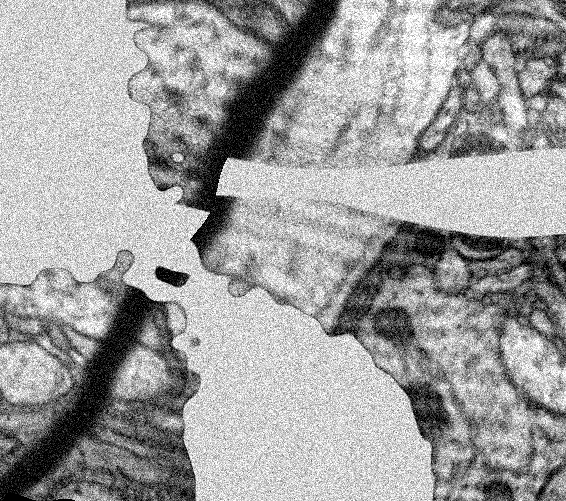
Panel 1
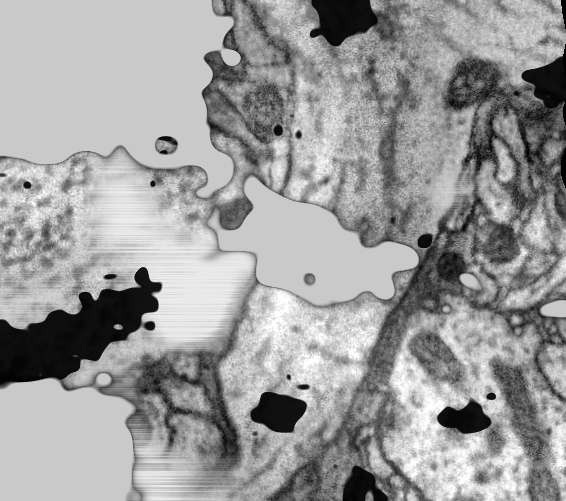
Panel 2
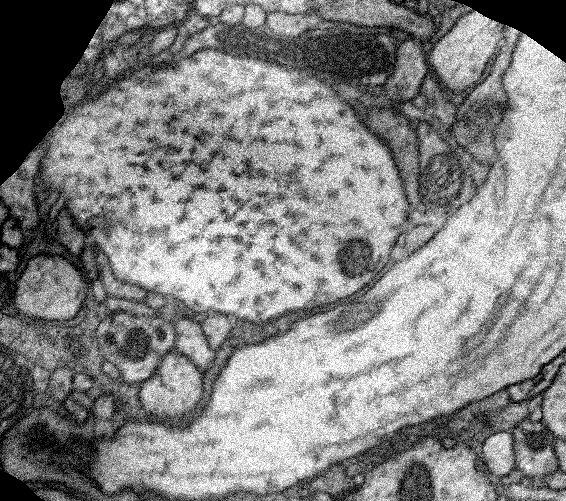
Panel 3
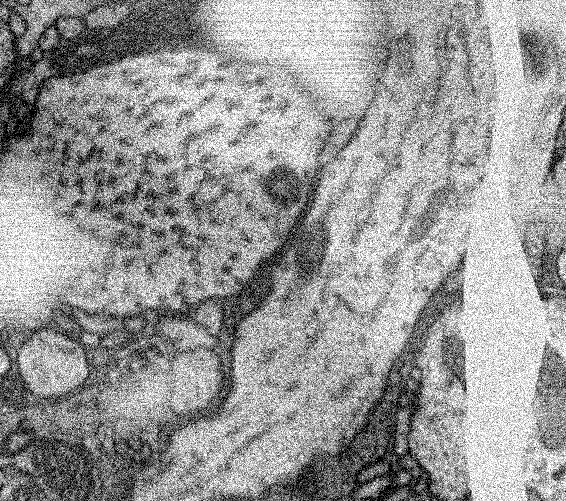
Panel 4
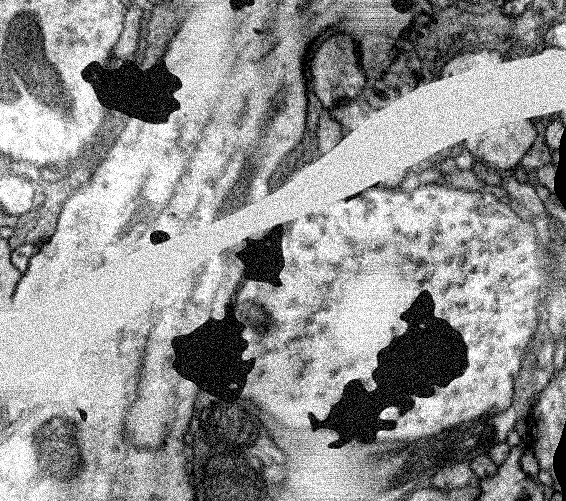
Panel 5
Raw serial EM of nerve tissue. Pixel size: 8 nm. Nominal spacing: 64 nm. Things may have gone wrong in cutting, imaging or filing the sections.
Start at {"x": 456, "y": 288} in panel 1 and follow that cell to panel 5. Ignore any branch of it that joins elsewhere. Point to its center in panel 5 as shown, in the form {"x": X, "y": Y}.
{"x": 14, "y": 193}

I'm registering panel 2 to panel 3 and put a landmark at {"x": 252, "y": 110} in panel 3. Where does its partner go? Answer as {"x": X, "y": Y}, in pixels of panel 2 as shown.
{"x": 72, "y": 174}

